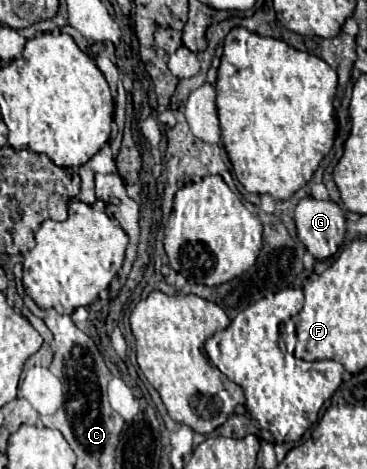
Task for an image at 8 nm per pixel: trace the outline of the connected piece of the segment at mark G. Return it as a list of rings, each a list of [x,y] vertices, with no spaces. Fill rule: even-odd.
[[[302,198],[294,212],[300,242],[316,260],[334,256],[346,236],[346,218],[332,200]]]

